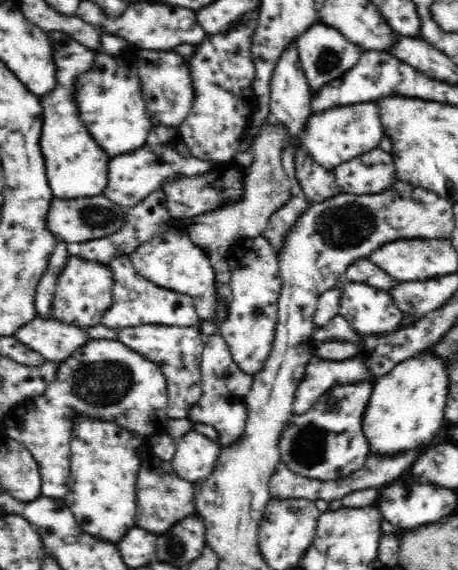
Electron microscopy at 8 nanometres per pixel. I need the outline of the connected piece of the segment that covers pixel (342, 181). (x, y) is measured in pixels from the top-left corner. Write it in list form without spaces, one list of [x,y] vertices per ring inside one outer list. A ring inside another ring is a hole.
[[[374,148],[332,169],[342,193],[372,195],[382,193],[398,181],[391,154]]]

